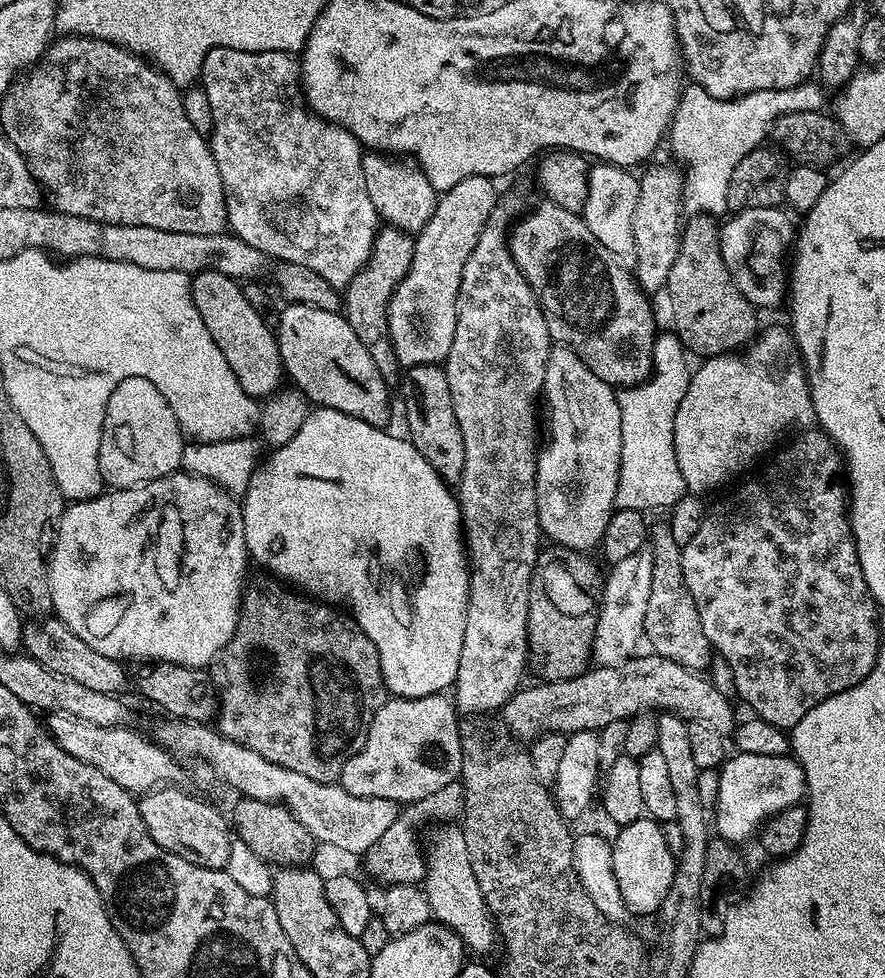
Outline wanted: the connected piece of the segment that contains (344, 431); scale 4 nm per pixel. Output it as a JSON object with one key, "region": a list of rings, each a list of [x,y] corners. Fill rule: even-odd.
{"region":[[[317,407],[309,411],[302,430],[290,438],[281,448],[275,449],[272,457],[265,459],[257,467],[248,491],[242,497],[244,510],[244,533],[248,555],[266,568],[271,575],[281,581],[294,583],[303,593],[317,598],[323,603],[336,606],[344,604],[360,629],[378,650],[379,664],[384,675],[384,685],[393,697],[422,698],[435,696],[451,689],[456,682],[458,662],[462,654],[462,638],[466,630],[466,606],[468,605],[468,554],[464,547],[464,534],[460,519],[460,502],[457,493],[422,458],[422,454],[411,440],[403,435],[391,436],[384,428],[375,428],[353,416],[347,416],[333,408]]]}

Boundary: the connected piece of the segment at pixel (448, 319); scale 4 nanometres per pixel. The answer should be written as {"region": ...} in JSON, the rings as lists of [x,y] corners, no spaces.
{"region":[[[467,176],[457,184],[445,187],[437,199],[436,209],[426,222],[426,226],[415,237],[414,262],[410,262],[410,270],[406,278],[394,290],[394,298],[390,298],[388,307],[388,337],[394,346],[394,354],[398,358],[401,369],[427,364],[443,365],[450,354],[450,346],[454,346],[454,326],[456,325],[456,303],[462,282],[462,270],[466,266],[466,258],[474,250],[490,214],[498,199],[498,191],[491,179],[486,176]]]}

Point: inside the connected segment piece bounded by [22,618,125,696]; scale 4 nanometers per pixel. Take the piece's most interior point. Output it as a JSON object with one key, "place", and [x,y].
{"place":[47,640]}

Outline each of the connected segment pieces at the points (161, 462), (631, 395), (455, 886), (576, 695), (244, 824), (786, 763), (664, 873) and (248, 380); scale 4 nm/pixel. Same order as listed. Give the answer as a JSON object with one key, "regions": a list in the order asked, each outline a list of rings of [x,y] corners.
{"regions":[[[[126,378],[118,382],[100,430],[100,472],[109,489],[139,488],[181,467],[186,456],[186,437],[172,408],[153,382]]],[[[657,331],[652,343],[652,377],[633,388],[621,387],[616,393],[622,410],[622,454],[616,508],[642,513],[647,513],[648,508],[670,510],[686,494],[682,470],[678,470],[678,458],[674,454],[674,414],[678,414],[678,402],[682,402],[682,394],[686,394],[690,356],[675,331],[667,331]]],[[[440,822],[426,838],[426,859],[422,887],[430,902],[432,920],[457,932],[465,949],[472,952],[488,952],[497,947],[496,921],[482,898],[478,878],[474,878],[474,866],[470,866],[470,850],[466,850],[463,827],[456,822]]],[[[655,654],[637,655],[622,664],[606,664],[592,666],[573,678],[573,680],[549,680],[539,682],[533,688],[521,687],[507,700],[502,709],[507,722],[524,738],[526,742],[536,740],[544,732],[596,732],[610,726],[610,722],[628,720],[639,712],[659,710],[664,714],[680,716],[686,721],[700,720],[702,726],[710,726],[722,737],[727,737],[738,723],[736,712],[730,701],[724,697],[720,688],[715,688],[699,671],[684,668],[678,662],[670,662],[670,658],[662,658]]],[[[240,798],[232,816],[230,812],[230,820],[235,835],[246,842],[246,846],[250,846],[250,850],[254,850],[254,854],[258,854],[258,858],[265,860],[269,866],[308,866],[313,863],[312,855],[318,849],[318,841],[283,804]]],[[[736,752],[719,769],[718,802],[714,809],[714,832],[733,846],[757,835],[764,821],[805,799],[808,783],[802,766],[791,754],[746,754]]],[[[641,818],[623,825],[612,840],[612,865],[614,878],[618,878],[618,890],[622,890],[624,905],[629,913],[640,916],[659,913],[670,882],[674,882],[676,856],[674,848],[668,845],[659,823],[651,818]]],[[[198,272],[191,277],[192,298],[194,306],[206,322],[206,330],[210,330],[210,338],[218,342],[218,350],[222,350],[222,358],[230,362],[230,370],[238,378],[242,390],[257,398],[267,398],[281,387],[286,373],[280,357],[280,347],[276,341],[275,331],[265,317],[250,302],[246,302],[243,287],[231,280],[226,274],[217,272]]]]}

